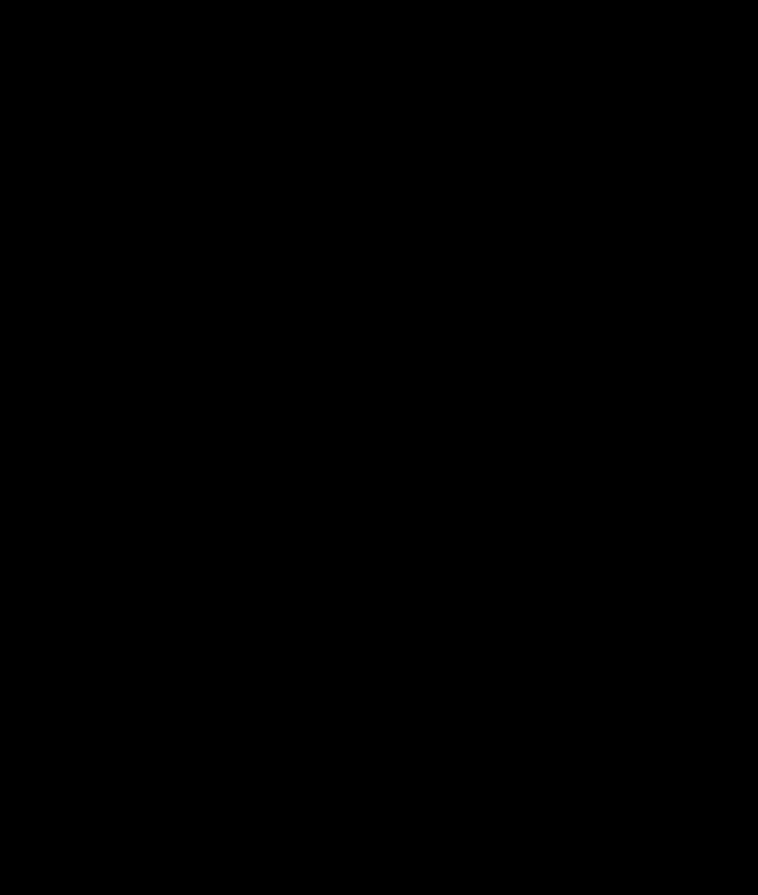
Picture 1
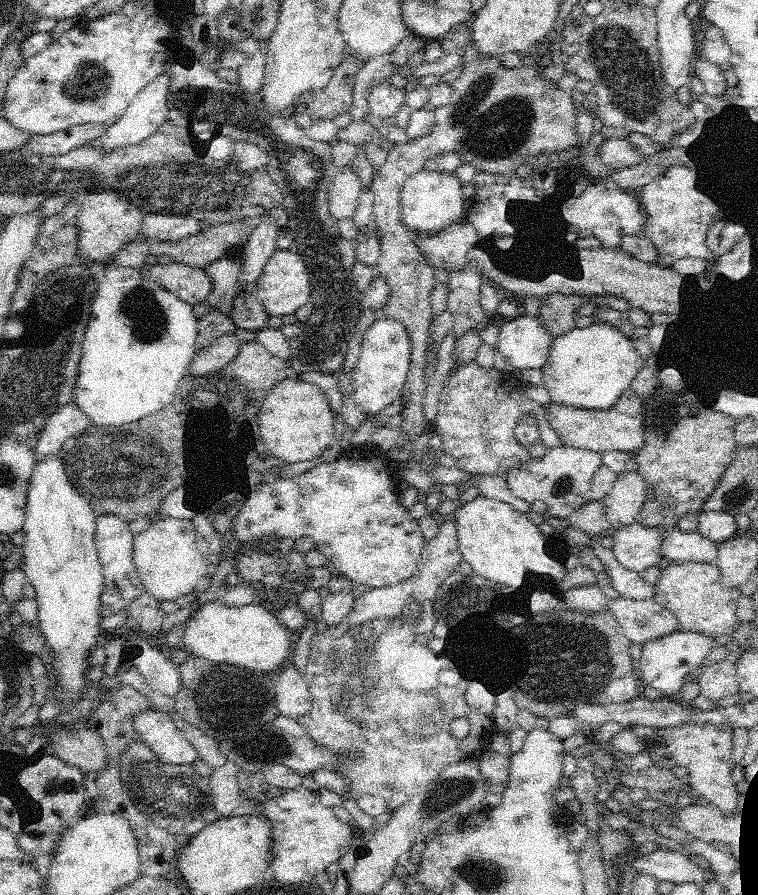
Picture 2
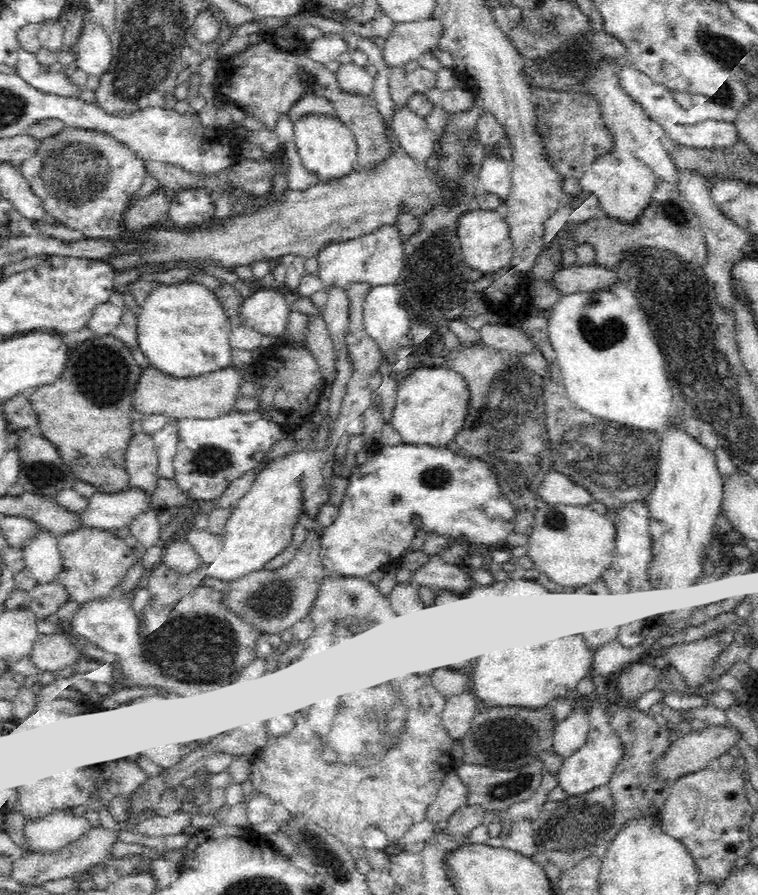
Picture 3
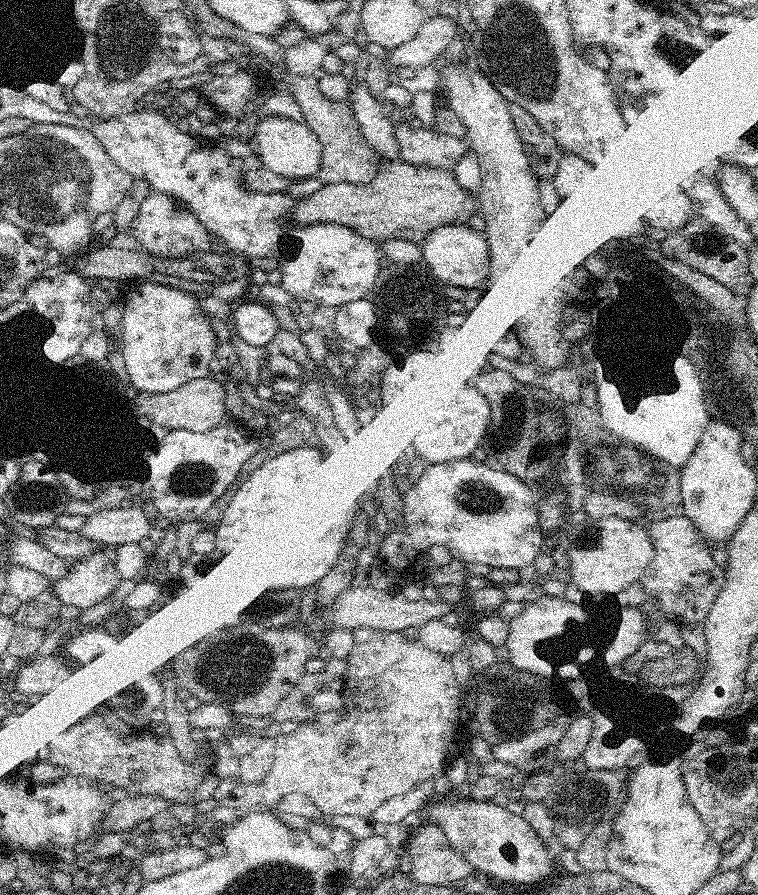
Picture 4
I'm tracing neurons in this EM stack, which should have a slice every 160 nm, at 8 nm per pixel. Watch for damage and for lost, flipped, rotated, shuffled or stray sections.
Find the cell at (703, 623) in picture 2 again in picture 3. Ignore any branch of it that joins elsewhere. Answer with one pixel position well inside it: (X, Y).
(92, 563)

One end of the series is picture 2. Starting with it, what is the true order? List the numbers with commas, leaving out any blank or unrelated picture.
2, 3, 4

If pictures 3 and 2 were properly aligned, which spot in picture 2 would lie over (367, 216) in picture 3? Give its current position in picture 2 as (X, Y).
(400, 250)

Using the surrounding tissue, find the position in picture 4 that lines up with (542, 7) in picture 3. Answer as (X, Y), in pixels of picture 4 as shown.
(514, 24)

